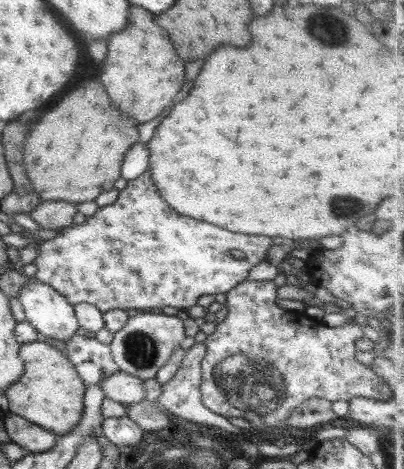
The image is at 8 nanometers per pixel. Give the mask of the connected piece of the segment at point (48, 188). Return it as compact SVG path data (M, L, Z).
M83 81L67 95L63 95L49 111L41 115L37 125L31 129L23 147L23 165L29 175L32 189L39 194L41 201L61 200L77 205L84 201L94 200L100 193L110 190L120 177L120 165L129 145L137 142L137 123L119 115L109 105L106 91L99 81Z

